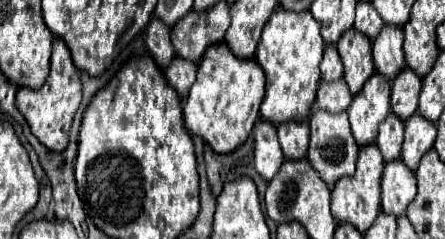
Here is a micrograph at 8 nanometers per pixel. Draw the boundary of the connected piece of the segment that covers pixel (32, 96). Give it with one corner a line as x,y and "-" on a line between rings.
55,38
53,42
53,56
51,56
51,74
47,82
33,90
33,88
19,88
17,92
17,108
25,116
31,132
37,136
37,140
47,146
53,152
63,152
69,144
69,130
73,124
73,116
81,104
81,80
79,70
75,68
69,48
63,44
63,40

